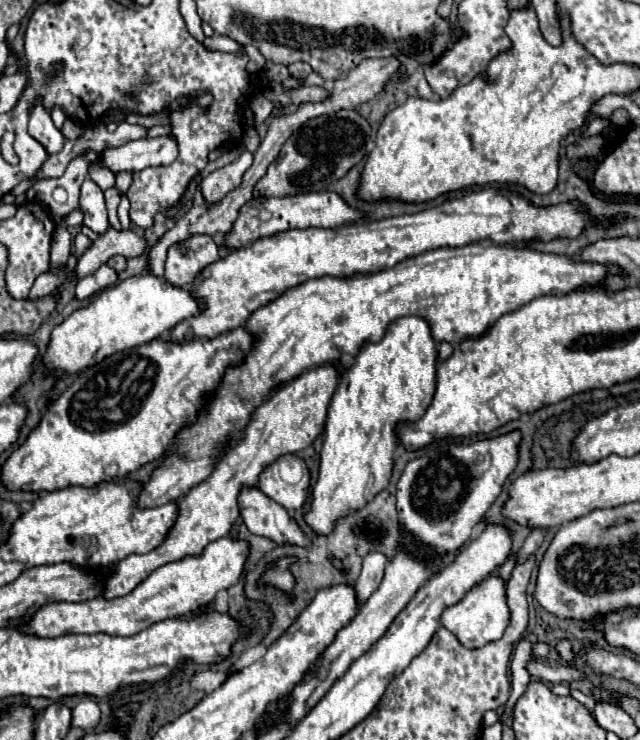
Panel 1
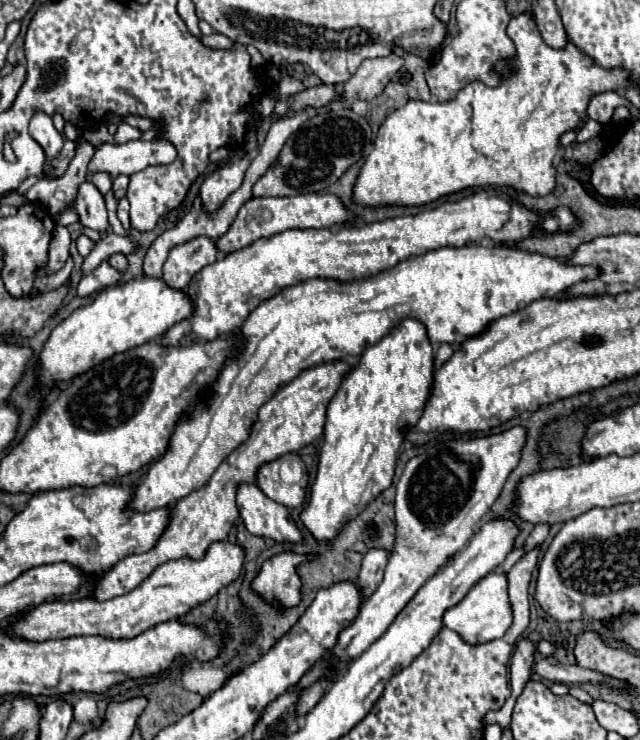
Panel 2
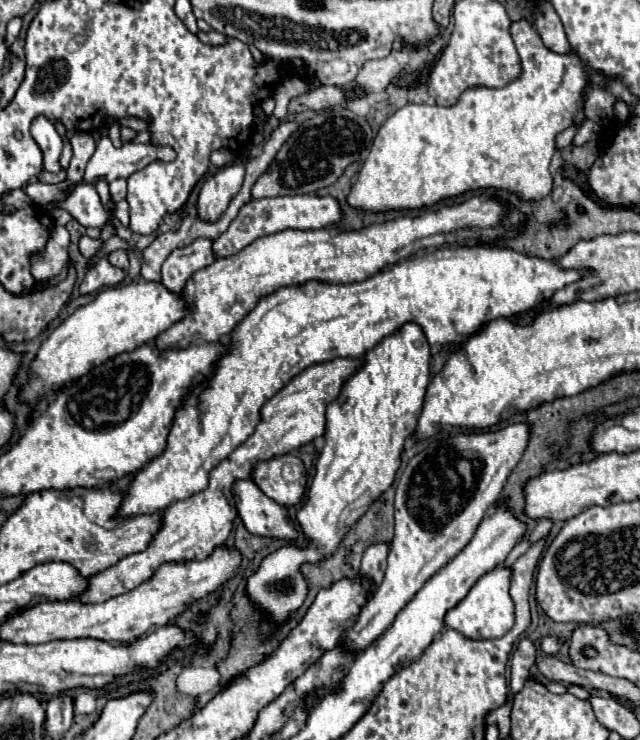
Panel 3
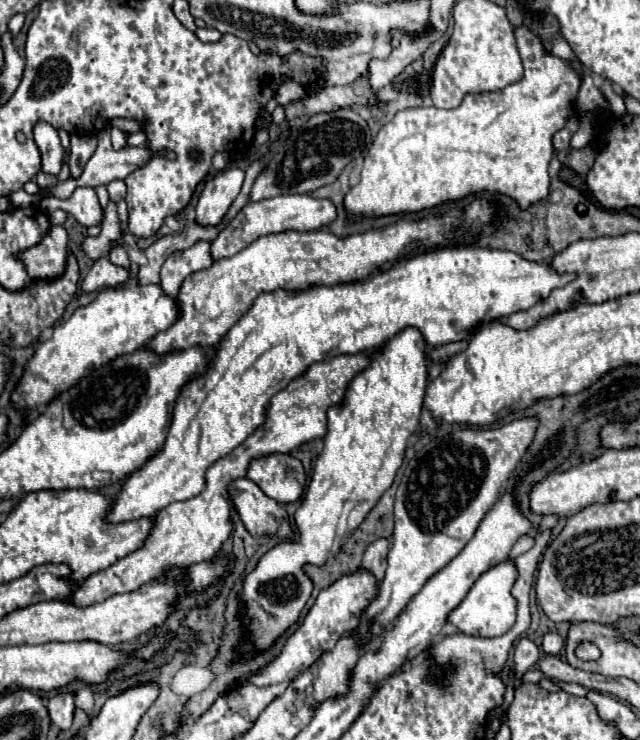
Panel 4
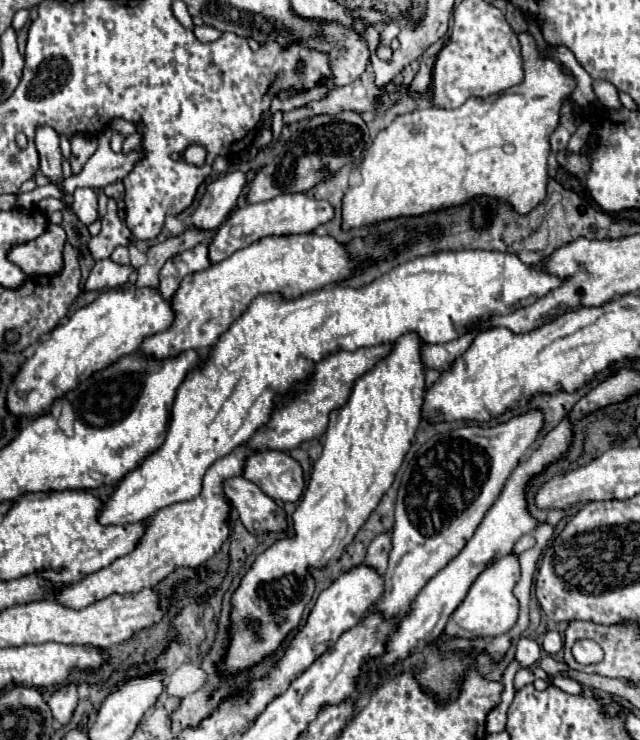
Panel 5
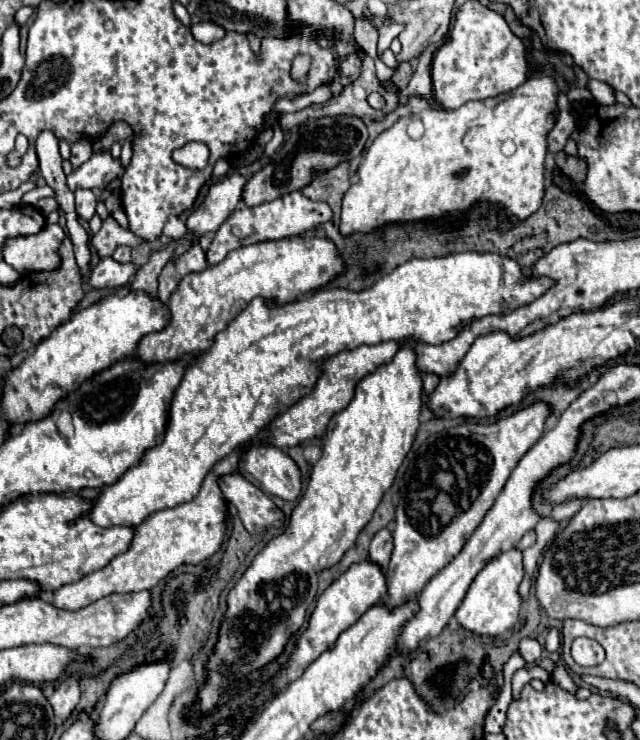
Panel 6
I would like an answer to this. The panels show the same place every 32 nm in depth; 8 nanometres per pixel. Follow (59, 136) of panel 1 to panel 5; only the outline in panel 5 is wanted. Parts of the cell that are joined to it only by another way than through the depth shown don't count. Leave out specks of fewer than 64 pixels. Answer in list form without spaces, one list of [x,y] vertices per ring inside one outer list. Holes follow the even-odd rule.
[[[40,126],[36,130],[36,148],[40,154],[40,170],[44,176],[48,176],[52,182],[62,182],[62,152],[60,152],[60,140],[58,134],[48,128]]]

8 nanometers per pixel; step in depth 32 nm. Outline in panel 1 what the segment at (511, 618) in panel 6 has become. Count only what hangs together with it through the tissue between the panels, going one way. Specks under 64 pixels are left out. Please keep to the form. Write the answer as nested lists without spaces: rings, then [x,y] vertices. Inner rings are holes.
[[[488,576],[464,594],[460,602],[442,612],[442,626],[448,628],[464,648],[482,648],[498,640],[510,622],[510,610],[506,604],[506,584],[500,576]]]

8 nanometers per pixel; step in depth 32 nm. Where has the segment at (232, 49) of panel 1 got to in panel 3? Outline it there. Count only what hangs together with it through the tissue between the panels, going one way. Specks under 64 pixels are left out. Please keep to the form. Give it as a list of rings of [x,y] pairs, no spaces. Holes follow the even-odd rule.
[[[200,32],[198,34],[198,38],[204,42],[204,44],[212,44],[212,46],[220,46],[220,44],[226,44],[226,36],[224,34],[220,34],[220,32],[210,32],[210,34],[204,34],[204,32]]]

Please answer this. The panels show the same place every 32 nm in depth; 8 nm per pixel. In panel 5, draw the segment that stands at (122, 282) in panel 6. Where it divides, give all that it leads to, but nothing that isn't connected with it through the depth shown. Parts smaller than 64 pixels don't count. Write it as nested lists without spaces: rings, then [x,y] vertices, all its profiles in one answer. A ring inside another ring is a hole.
[[[110,258],[98,260],[90,270],[90,276],[84,282],[84,290],[104,290],[104,288],[118,288],[128,282],[134,270],[130,266],[114,264]]]

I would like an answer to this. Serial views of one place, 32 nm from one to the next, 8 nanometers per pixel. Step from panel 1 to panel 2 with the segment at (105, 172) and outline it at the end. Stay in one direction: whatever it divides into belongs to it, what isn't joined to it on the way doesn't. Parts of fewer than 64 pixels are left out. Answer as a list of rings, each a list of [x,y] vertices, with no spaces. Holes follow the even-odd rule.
[[[97,173],[92,176],[91,181],[100,190],[101,194],[105,197],[107,192],[111,189],[112,180],[107,173]]]

